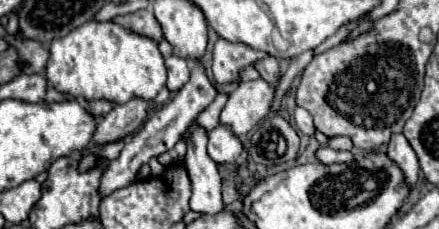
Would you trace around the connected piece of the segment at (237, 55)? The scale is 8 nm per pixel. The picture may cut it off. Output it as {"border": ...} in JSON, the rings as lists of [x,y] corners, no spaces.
{"border":[[[218,40],[212,52],[212,72],[218,84],[240,82],[240,72],[246,66],[254,66],[258,60],[268,58],[268,52],[252,50],[248,46],[230,44],[228,40]]]}

